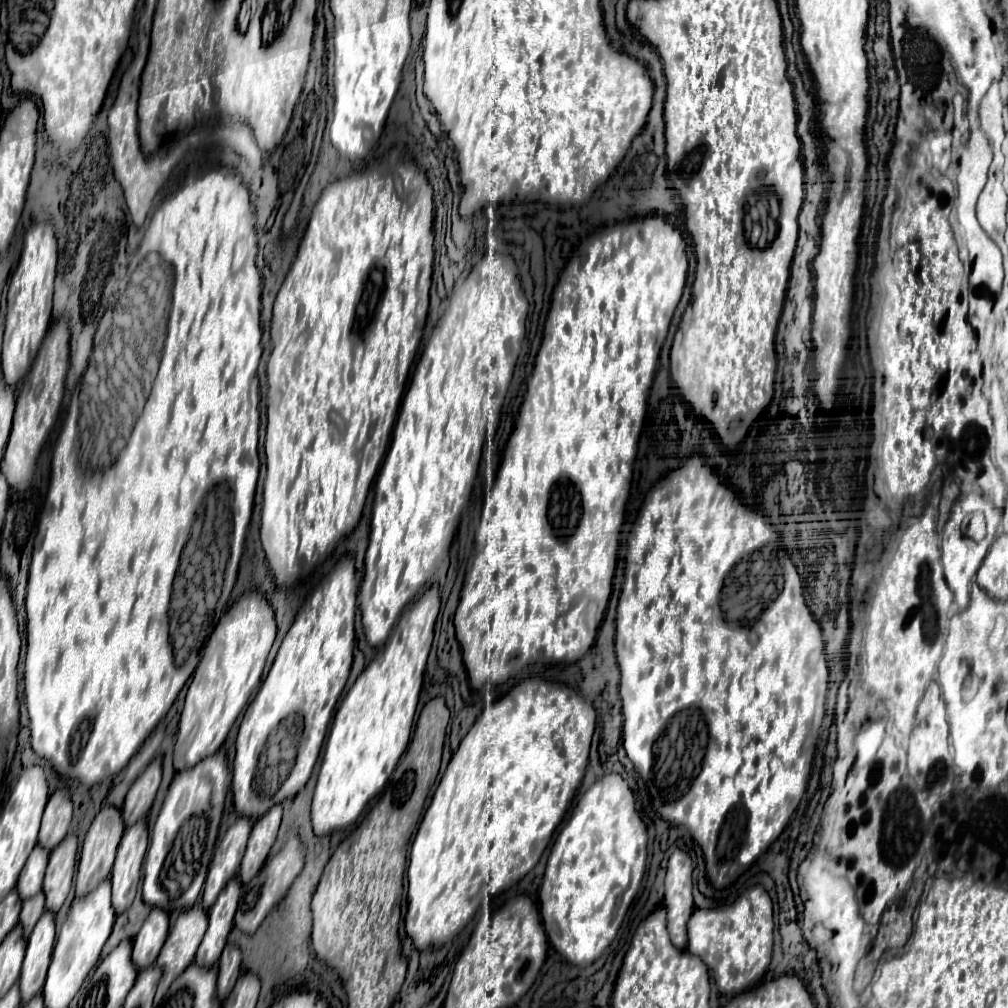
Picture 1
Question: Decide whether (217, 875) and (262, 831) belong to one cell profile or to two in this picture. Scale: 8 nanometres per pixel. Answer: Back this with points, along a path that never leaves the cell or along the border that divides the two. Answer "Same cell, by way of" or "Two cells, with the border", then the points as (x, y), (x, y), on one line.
Two cells, with the border (237, 876), (245, 853), (245, 848), (247, 847), (248, 839), (250, 838), (250, 833), (252, 832), (252, 827), (254, 826), (254, 819)

